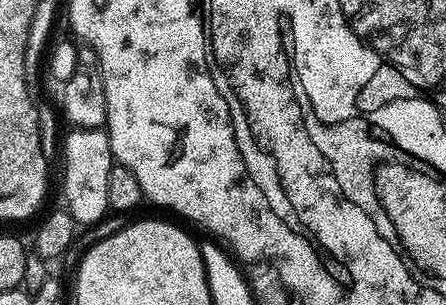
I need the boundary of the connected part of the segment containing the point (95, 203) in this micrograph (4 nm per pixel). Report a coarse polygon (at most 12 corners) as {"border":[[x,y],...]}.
{"border":[[68,129],[63,198],[76,223],[109,213],[106,129]]}

